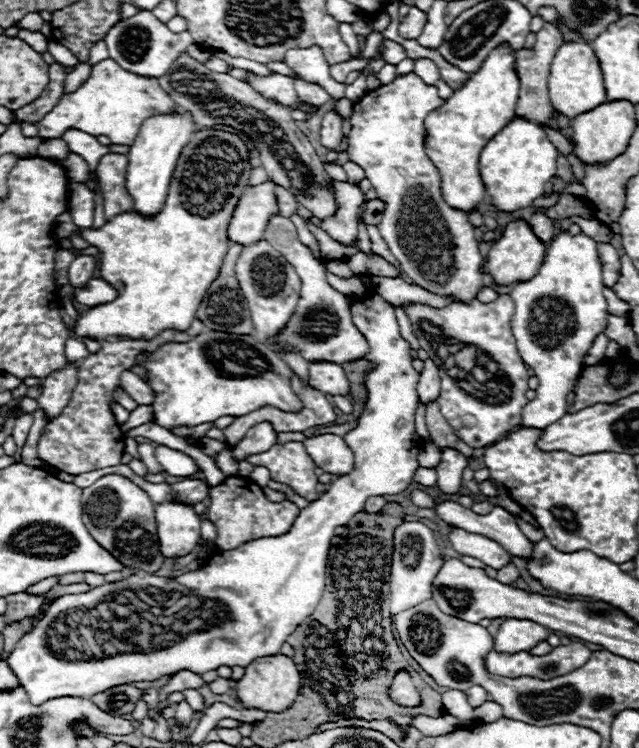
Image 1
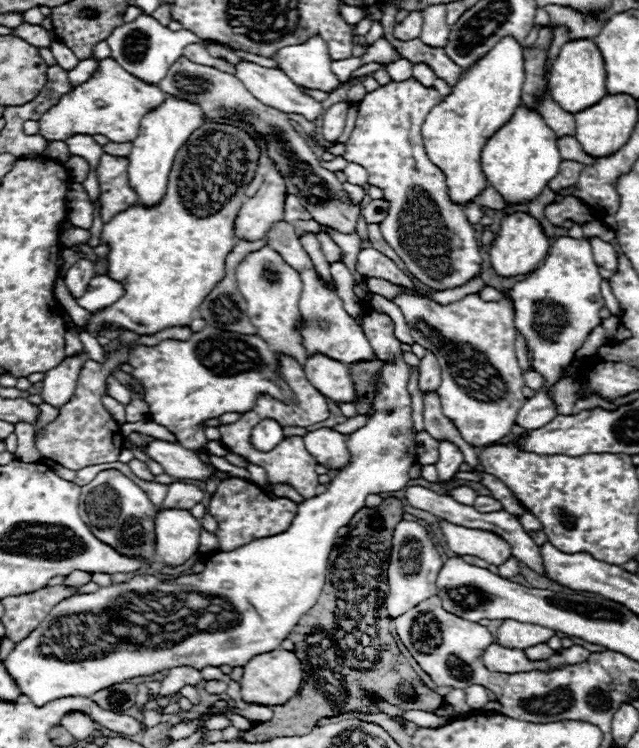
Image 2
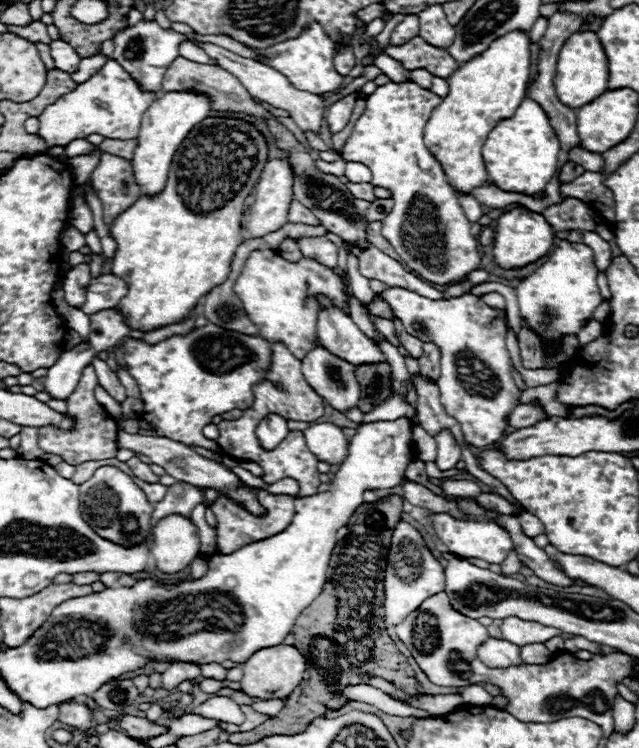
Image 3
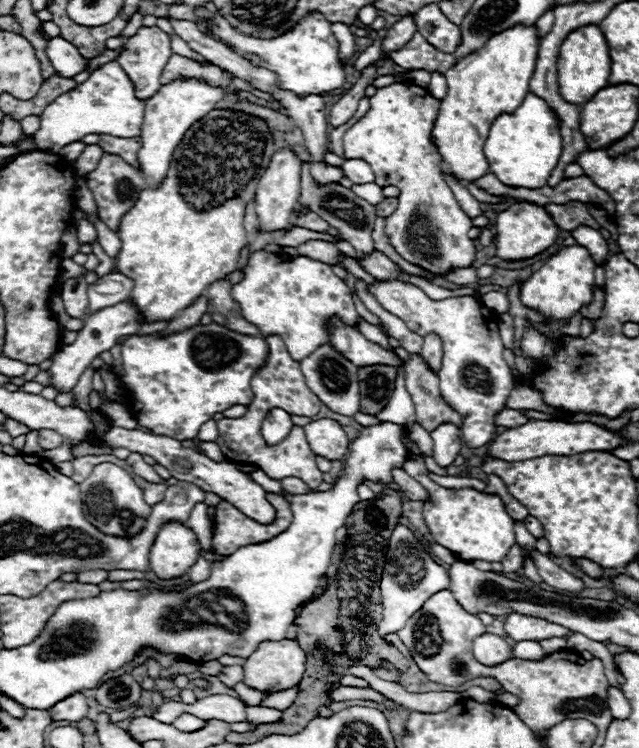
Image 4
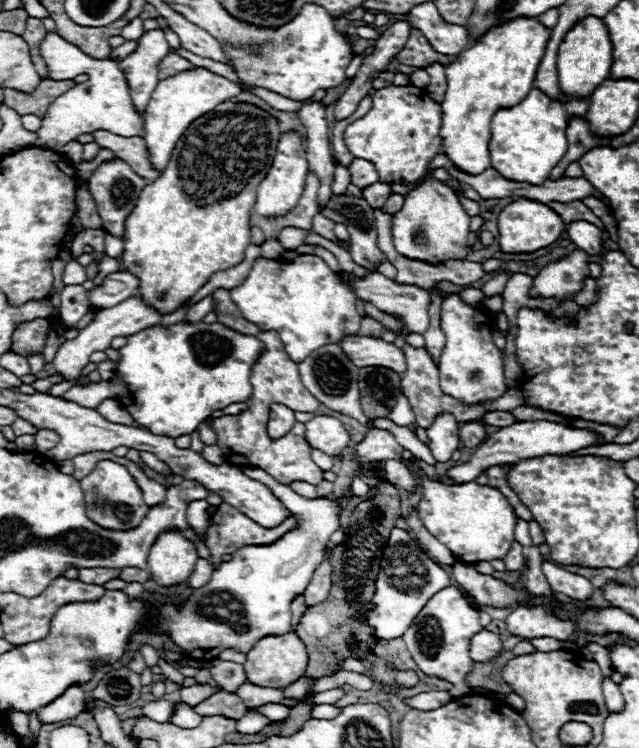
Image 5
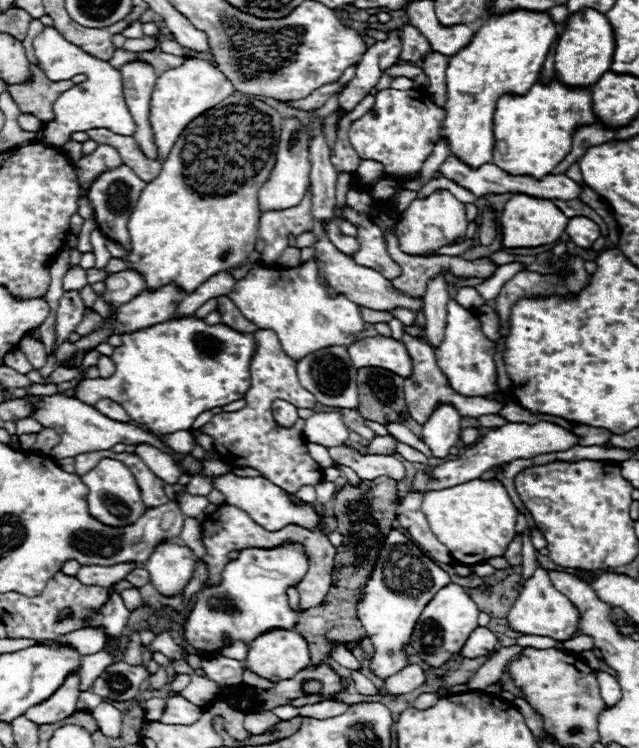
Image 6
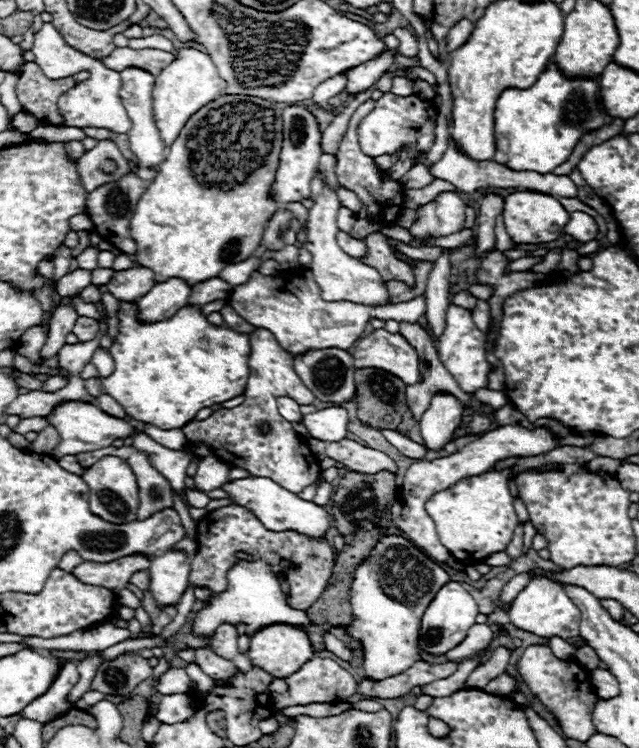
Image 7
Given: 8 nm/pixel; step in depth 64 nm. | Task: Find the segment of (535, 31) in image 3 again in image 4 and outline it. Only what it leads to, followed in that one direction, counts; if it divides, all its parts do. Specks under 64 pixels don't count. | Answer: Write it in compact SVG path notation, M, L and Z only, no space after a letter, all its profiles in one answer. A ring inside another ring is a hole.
M548 10L548 12L544 12L538 20L536 20L536 26L538 26L538 30L540 30L540 34L544 36L552 26L554 26L554 12L552 10Z

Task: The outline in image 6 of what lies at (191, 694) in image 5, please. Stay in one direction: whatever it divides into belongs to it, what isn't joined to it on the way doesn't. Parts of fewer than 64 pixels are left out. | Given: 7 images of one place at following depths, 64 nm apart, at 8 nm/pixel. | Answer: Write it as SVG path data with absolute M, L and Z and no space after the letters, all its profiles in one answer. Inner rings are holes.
M192 672L190 678L192 678L192 684L186 690L182 690L180 694L186 700L190 700L192 704L196 704L196 706L208 704L208 700L212 700L220 692L220 686L214 680L210 680L210 678L198 676L196 672Z

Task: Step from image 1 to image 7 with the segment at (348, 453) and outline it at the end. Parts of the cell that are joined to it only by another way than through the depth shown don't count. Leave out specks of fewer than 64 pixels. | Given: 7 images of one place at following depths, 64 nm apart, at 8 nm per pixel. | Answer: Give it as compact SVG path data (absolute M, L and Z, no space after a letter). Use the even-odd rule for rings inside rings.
M330 406L306 414L302 424L308 428L312 438L320 440L342 440L346 438L348 430L348 410L344 406Z

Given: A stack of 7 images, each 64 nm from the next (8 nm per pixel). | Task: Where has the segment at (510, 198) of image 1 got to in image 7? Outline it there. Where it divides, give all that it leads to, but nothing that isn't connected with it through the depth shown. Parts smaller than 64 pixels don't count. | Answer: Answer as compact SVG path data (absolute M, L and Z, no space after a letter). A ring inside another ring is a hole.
M550 58L548 68L540 74L534 86L526 90L508 88L498 96L494 110L494 160L514 170L550 174L556 166L570 158L574 146L584 134L612 124L612 118L598 102L598 90L600 76L566 78L564 72L556 66L554 58Z

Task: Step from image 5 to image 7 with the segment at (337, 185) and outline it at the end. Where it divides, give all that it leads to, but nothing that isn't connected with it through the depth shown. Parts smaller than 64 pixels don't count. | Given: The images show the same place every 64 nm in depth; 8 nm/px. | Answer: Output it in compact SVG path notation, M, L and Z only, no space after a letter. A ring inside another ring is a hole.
M340 206L337 213L337 226L340 230L350 233L353 230L355 217L348 208Z

